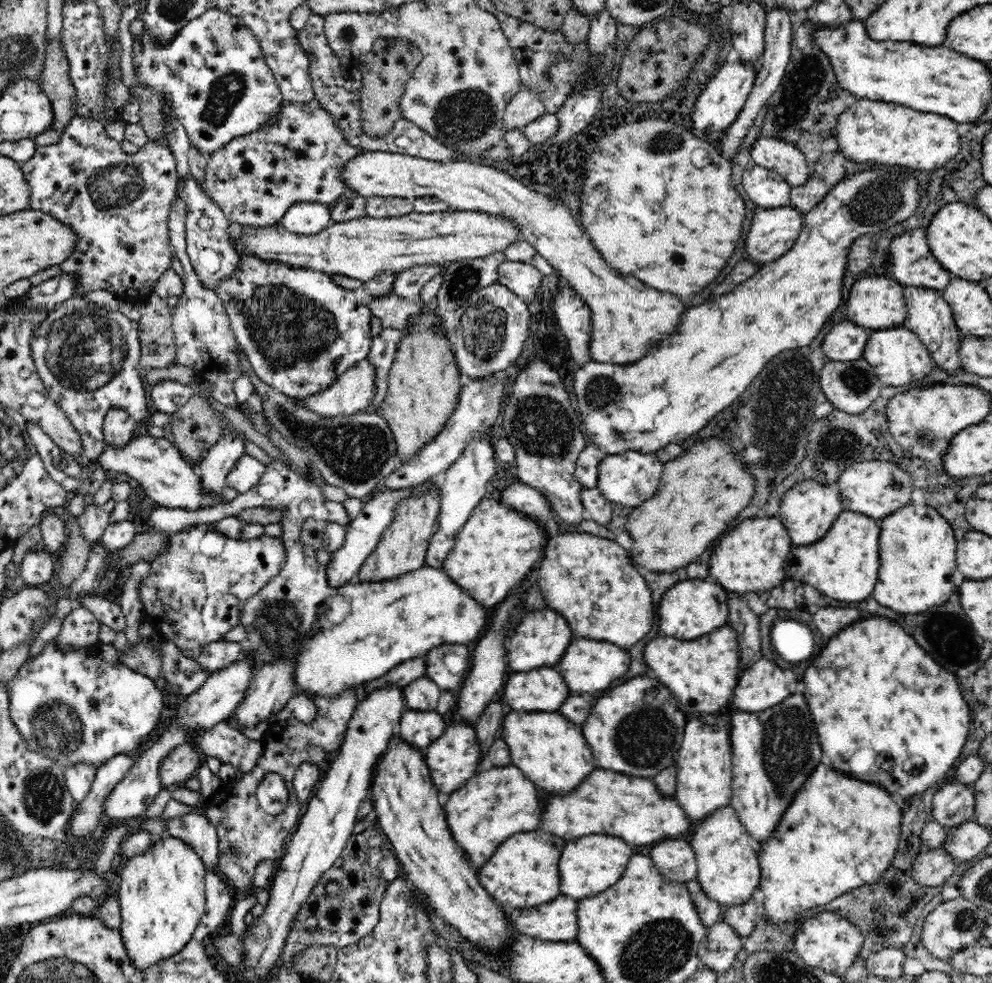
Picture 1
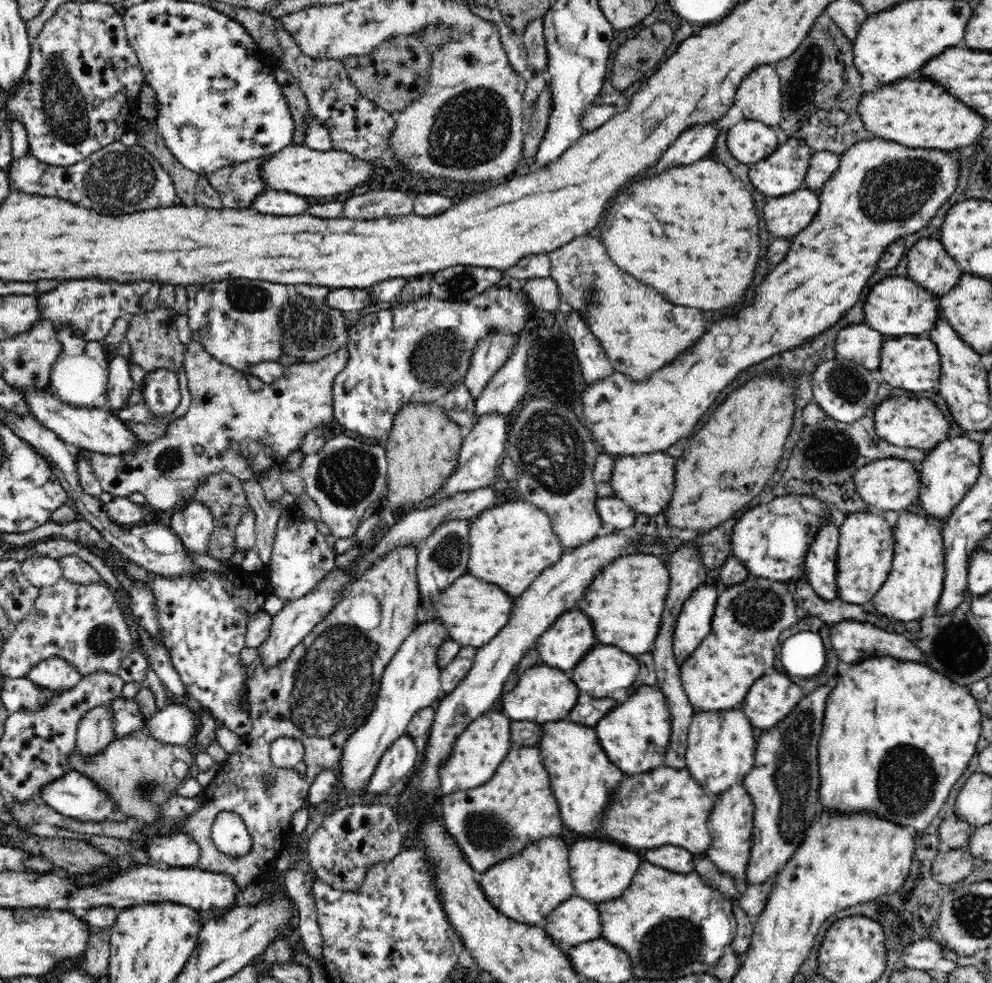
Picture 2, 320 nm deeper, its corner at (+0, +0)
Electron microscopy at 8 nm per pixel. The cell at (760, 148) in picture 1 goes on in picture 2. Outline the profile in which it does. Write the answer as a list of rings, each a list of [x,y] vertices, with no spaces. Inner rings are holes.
[[[742,119],[728,130],[726,142],[732,156],[739,163],[744,164],[744,169],[751,163],[768,158],[779,146],[783,135],[777,128],[768,126],[756,120]]]

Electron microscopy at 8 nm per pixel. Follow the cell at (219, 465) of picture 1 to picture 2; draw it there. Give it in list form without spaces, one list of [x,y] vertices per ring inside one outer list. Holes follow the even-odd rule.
[[[195,499],[177,507],[170,522],[187,552],[194,554],[206,554],[208,538],[216,526],[210,507]]]

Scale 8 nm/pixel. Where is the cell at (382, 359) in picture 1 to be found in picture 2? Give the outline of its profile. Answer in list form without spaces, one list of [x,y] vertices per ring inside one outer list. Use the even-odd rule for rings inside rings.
[[[494,285],[489,289],[486,289],[482,294],[474,297],[470,301],[462,302],[448,302],[442,299],[434,297],[434,295],[422,295],[419,299],[408,301],[405,303],[398,303],[395,307],[388,307],[388,309],[380,310],[374,315],[373,322],[364,322],[358,326],[348,328],[347,335],[352,336],[352,340],[348,339],[346,349],[349,352],[350,358],[348,359],[347,366],[343,368],[342,372],[336,376],[335,386],[333,388],[333,412],[334,420],[338,424],[342,425],[350,433],[361,436],[362,438],[380,440],[386,442],[389,434],[389,430],[393,428],[393,418],[397,416],[398,410],[406,404],[406,402],[435,402],[435,404],[441,404],[442,400],[461,382],[465,382],[466,372],[468,372],[469,356],[472,353],[476,342],[480,340],[482,336],[488,331],[512,331],[512,333],[520,334],[521,330],[526,326],[528,322],[528,300],[524,298],[522,290],[514,292],[508,286]]]

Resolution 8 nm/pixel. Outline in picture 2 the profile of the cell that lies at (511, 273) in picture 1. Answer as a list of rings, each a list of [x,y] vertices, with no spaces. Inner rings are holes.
[[[552,277],[522,281],[521,285],[524,298],[536,308],[548,312],[558,310],[561,296],[556,281]]]

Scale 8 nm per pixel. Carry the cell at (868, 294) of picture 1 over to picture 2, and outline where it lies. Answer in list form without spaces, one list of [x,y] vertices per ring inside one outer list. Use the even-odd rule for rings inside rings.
[[[878,276],[884,280],[876,280],[870,287],[870,294],[864,302],[864,320],[868,326],[881,332],[887,338],[896,338],[904,335],[922,335],[928,333],[928,328],[936,320],[939,306],[932,302],[930,291],[914,283],[907,277]]]

